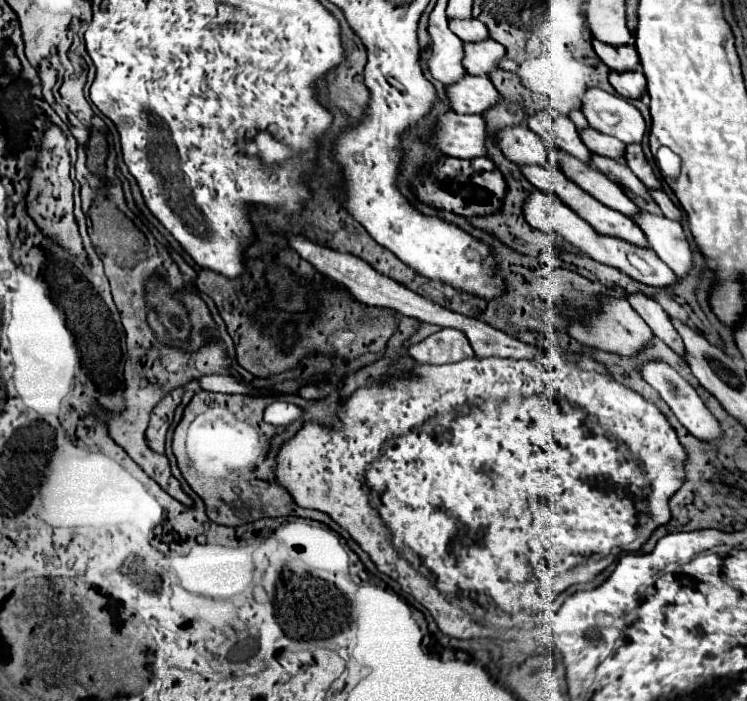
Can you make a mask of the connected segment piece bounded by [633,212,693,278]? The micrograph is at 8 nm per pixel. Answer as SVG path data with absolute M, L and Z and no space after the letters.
M639 212L633 220L645 232L649 246L655 250L655 254L679 278L685 278L693 268L693 250L681 224L649 212Z

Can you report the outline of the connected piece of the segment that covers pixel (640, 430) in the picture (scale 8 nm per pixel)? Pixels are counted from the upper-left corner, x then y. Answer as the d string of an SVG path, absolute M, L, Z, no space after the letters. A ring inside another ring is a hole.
M547 352L545 354L545 358L535 358L535 360L515 360L515 358L485 358L485 360L479 360L479 358L467 358L467 360L463 360L463 362L455 362L455 364L443 364L443 366L431 366L431 364L419 364L419 368L415 368L415 374L417 374L417 378L413 378L413 380L393 380L393 382L389 382L389 384L375 384L375 386L365 386L365 388L359 388L359 390L355 390L353 392L353 396L345 402L345 404L341 404L339 406L339 418L343 420L343 428L341 430L329 430L329 428L323 428L323 426L319 426L319 424L305 424L299 432L297 432L297 436L295 438L291 438L283 448L281 448L281 452L279 452L279 458L277 458L277 482L281 484L281 486L285 486L289 492L291 492L291 496L295 498L295 502L299 504L299 506L303 506L303 508L315 508L315 510L321 510L321 512L327 512L337 524L341 524L349 534L351 534L351 538L355 540L355 542L359 542L359 546L371 556L371 560L377 564L377 568L383 572L383 574L387 574L387 576L391 576L391 578L395 578L399 584L401 584L401 588L403 588L403 592L407 592L407 594L411 594L417 602L421 602L431 614L433 614L433 618L437 620L437 624L439 624L439 628L441 628L441 632L443 634L447 634L447 636L451 636L451 638L477 638L477 636L493 636L495 634L495 630L493 628L487 628L487 626L481 626L481 624L491 624L491 626L497 626L497 628L511 628L511 626L517 626L517 628L529 628L529 626L535 626L537 624L537 616L535 616L535 612L529 612L529 608L525 608L525 612L523 612L523 580L533 580L533 566L537 566L539 562L541 562L541 558L543 560L567 560L567 570L569 568L575 568L577 566L577 562L583 558L583 556L591 556L591 554L601 554L601 556L607 556L615 546L623 546L623 544L629 544L629 542L633 542L635 540L635 526L637 526L637 514L639 512L645 512L647 510L647 502L649 502L649 518L645 518L645 526L661 526L661 524L667 524L669 522L669 518L671 518L671 512L669 512L669 504L667 504L667 500L673 496L673 492L675 490L679 490L679 486L681 486L681 478L683 478L683 470L681 470L681 466L683 466L683 460L685 460L685 450L683 450L683 446L679 444L679 440L677 440L677 434L675 434L675 430L671 428L671 424L667 422L667 418L659 412L659 408L655 408L653 404L649 404L649 402L645 402L635 390L631 390L631 388L627 388L627 386L623 386L623 384L619 384L619 382L615 382L613 378L607 378L607 376L601 376L601 374L597 374L597 372L587 372L587 370L581 370L581 368L577 368L575 364L569 364L569 362L565 362L563 360L563 356L559 354L559 352ZM597 424L601 424L607 432L611 432L613 436L617 436L619 440L623 440L627 446L629 446L629 450L627 450L627 446L625 444L621 444L621 442L617 442L613 436L609 436L609 434L605 434L605 430L601 430L601 426L597 426ZM637 462L645 462L645 478L643 478L643 468L637 464ZM361 474L365 474L365 478L367 478L367 486L371 486L373 488L373 492L375 492L375 496L381 500L381 502L377 502L377 510L379 510L379 514L381 514L381 518L383 518L383 522L385 522L385 526L387 526L387 530L389 530L389 534L391 534L391 540L393 542L389 542L389 534L385 534L385 526L381 526L381 518L377 518L377 514L373 514L373 506L369 506L369 490L365 490L365 478L361 478ZM645 480L647 480L647 484L649 484L649 488L651 488L651 492L649 492L649 498L647 498L647 502L643 500L645 498ZM393 544L397 546L397 550L403 554L403 556L407 556L407 554L415 554L415 558L419 558L419 564L421 566L425 566L427 570L431 570L433 572L433 576L435 576L435 582L437 582L437 586L441 586L441 588L447 588L447 586L453 586L453 588L447 588L447 590L453 590L453 594L457 594L455 598L459 598L459 602L461 600L471 600L473 604L477 604L477 610L485 610L485 612L479 612L479 620L481 620L481 624L475 620L475 618L471 618L467 612L463 612L461 608L457 608L455 604L451 604L423 574L419 574L417 570L413 570L411 566L409 566L409 562L405 562L405 558L401 558L401 554L397 554L397 550L393 550Z

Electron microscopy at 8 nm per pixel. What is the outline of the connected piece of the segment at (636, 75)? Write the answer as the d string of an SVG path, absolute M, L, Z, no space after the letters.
M611 72L609 76L611 86L617 90L617 94L621 94L623 98L641 98L643 94L647 94L647 80L641 72Z

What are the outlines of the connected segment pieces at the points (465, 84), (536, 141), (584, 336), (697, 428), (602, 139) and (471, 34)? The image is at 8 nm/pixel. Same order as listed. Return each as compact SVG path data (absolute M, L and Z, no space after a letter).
M465 76L449 86L449 106L459 114L483 114L497 102L501 94L487 76Z
M517 126L499 134L499 146L507 158L515 164L537 164L537 166L553 166L559 168L559 160L553 156L553 146L545 140L537 138L529 128Z
M605 300L601 312L589 318L589 326L581 326L573 322L569 326L569 334L583 346L619 356L637 356L645 346L649 346L649 338L655 336L651 328L645 324L645 320L629 306L627 300Z
M649 362L641 366L641 376L645 378L645 382L649 382L659 394L661 398L667 402L667 406L673 410L673 414L677 416L677 420L699 440L703 442L715 442L717 438L721 438L721 424L717 422L717 418L713 418L711 410L703 404L703 400L699 398L699 394L693 390L693 386L689 386L673 368L669 368L663 362Z
M593 128L585 130L585 132L579 132L581 134L581 140L585 142L585 146L593 152L593 154L599 154L599 156L605 156L605 158L613 158L613 160L621 160L625 156L625 144L613 136L605 136Z
M449 20L451 30L463 40L463 42L483 42L489 38L489 30L485 30L483 22L479 20Z

